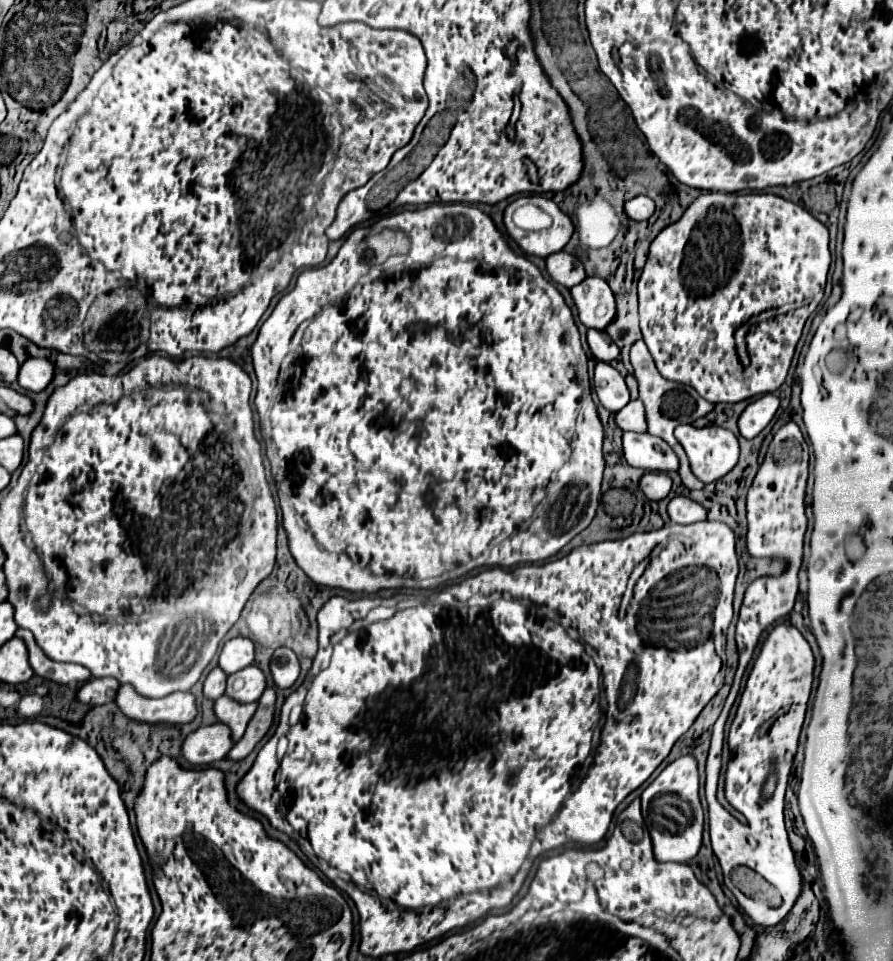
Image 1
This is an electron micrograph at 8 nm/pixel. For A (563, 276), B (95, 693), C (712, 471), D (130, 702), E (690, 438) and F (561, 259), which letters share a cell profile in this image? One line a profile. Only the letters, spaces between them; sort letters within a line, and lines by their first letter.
A F
B
C E
D

